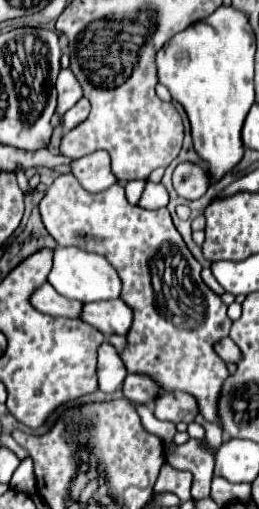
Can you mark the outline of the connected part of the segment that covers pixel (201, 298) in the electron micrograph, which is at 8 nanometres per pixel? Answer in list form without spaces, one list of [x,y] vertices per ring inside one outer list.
[[[61,174],[45,192],[39,202],[41,218],[47,232],[55,238],[59,246],[77,246],[87,252],[97,252],[107,256],[109,264],[117,270],[123,290],[121,300],[125,300],[133,308],[133,326],[127,334],[127,348],[121,352],[127,372],[141,372],[153,376],[165,390],[181,390],[193,394],[199,402],[201,416],[207,422],[221,424],[217,416],[217,400],[221,396],[221,384],[229,378],[227,364],[213,352],[213,344],[217,340],[229,336],[231,320],[227,316],[227,306],[221,302],[217,294],[213,294],[201,280],[201,264],[187,250],[181,234],[175,230],[169,210],[147,210],[141,206],[133,206],[125,198],[123,184],[113,184],[111,188],[91,194],[73,174]]]

